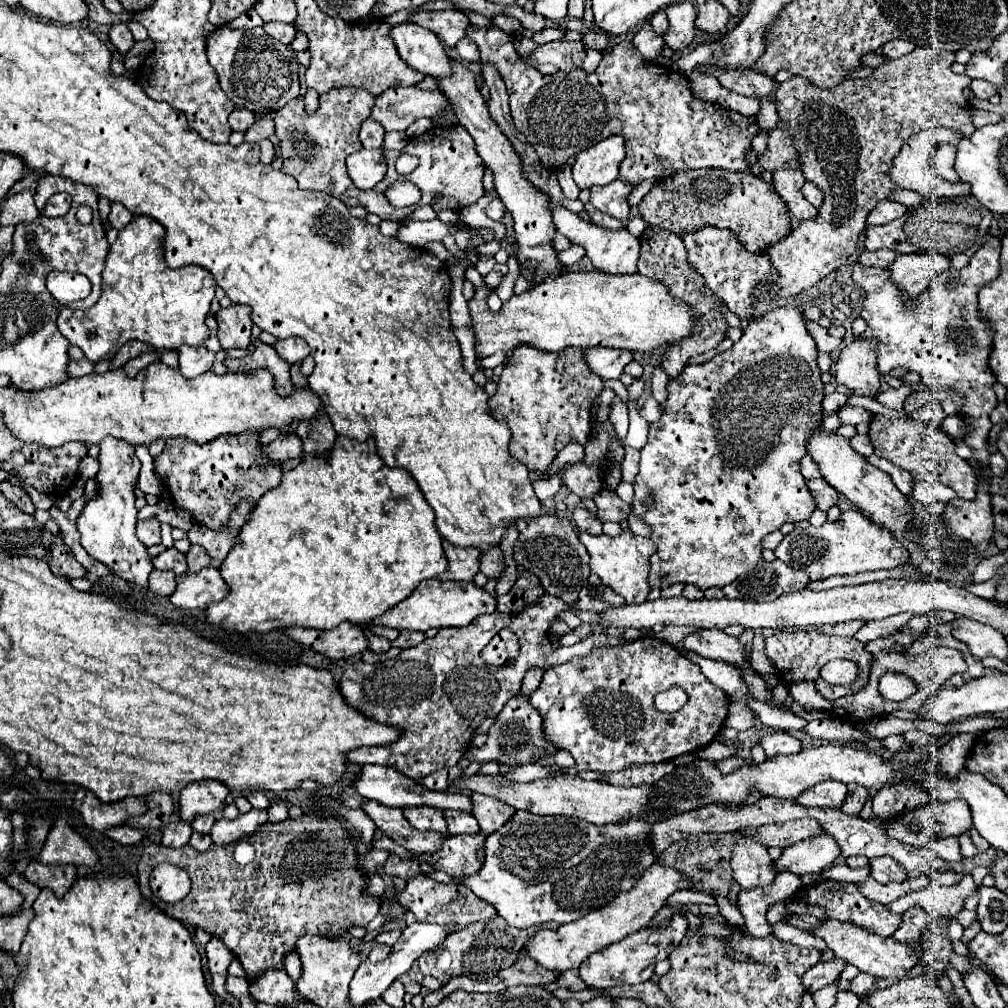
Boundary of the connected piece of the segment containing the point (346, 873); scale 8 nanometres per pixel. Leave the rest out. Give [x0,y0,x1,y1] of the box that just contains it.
[138,811,380,979]

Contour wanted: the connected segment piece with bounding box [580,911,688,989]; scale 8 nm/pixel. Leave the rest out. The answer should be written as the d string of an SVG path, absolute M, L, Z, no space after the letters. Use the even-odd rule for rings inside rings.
M676 913L672 919L672 925L658 929L658 927L650 927L650 929L640 929L628 937L624 937L618 943L612 943L608 947L604 947L600 953L602 957L588 957L582 965L580 965L580 977L584 979L584 983L588 987L614 987L614 985L636 985L642 981L648 981L654 975L654 965L662 959L668 959L670 951L682 941L682 937L686 935L686 919L684 913Z

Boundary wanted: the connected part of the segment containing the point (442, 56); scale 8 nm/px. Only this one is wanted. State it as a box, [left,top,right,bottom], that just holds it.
[392,23,450,77]

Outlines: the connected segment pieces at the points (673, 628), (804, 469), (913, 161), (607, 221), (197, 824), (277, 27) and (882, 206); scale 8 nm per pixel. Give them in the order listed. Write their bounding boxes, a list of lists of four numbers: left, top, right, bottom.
[[656,625,700,645],[800,453,820,479],[890,127,970,199],[586,203,622,229],[192,815,214,833],[264,21,296,45],[866,199,906,225]]

